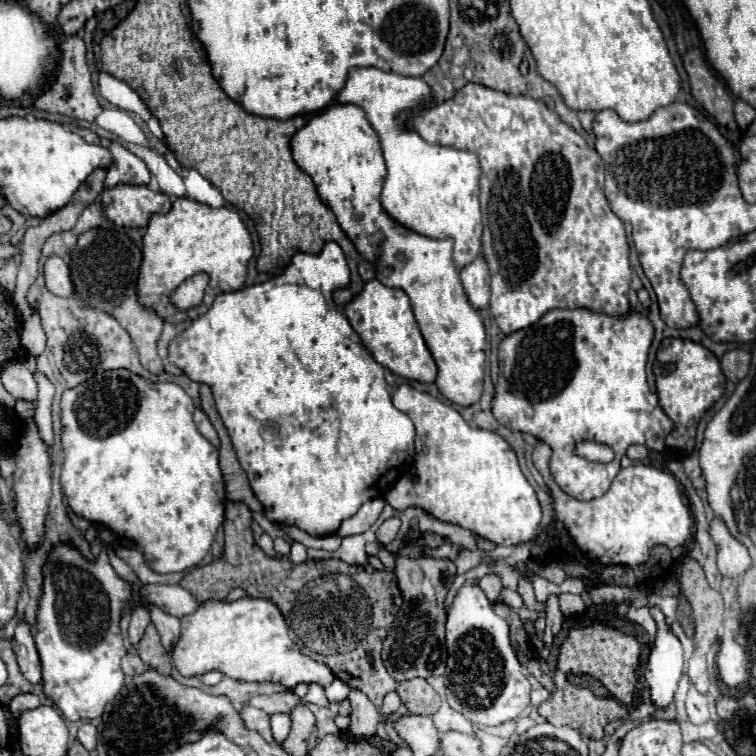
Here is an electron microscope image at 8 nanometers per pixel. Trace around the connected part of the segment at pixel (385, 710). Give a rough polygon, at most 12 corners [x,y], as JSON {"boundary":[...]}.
{"boundary":[[395,690],[383,700],[381,714],[397,712],[401,700]]}

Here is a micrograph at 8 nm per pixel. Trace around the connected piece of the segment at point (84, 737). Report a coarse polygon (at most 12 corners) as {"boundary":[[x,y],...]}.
{"boundary":[[85,722],[79,728],[77,740],[87,748],[95,750],[97,730]]}

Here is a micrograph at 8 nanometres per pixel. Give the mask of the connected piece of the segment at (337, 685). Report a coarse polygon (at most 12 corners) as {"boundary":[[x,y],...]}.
{"boundary":[[341,680],[327,686],[327,698],[341,702],[349,696],[349,686]]}

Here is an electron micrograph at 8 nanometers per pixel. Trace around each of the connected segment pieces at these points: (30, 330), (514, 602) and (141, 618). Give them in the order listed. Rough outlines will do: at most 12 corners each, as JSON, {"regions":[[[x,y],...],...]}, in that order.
{"regions":[[[39,312],[23,322],[21,344],[39,356],[45,350]],[[503,588],[495,602],[503,602],[511,608],[521,608],[523,600],[517,590]],[[145,608],[133,611],[127,638],[133,646],[144,634]]]}

